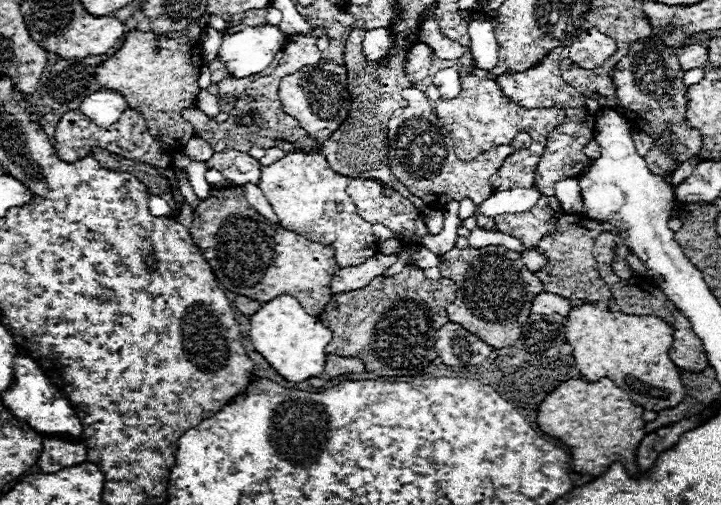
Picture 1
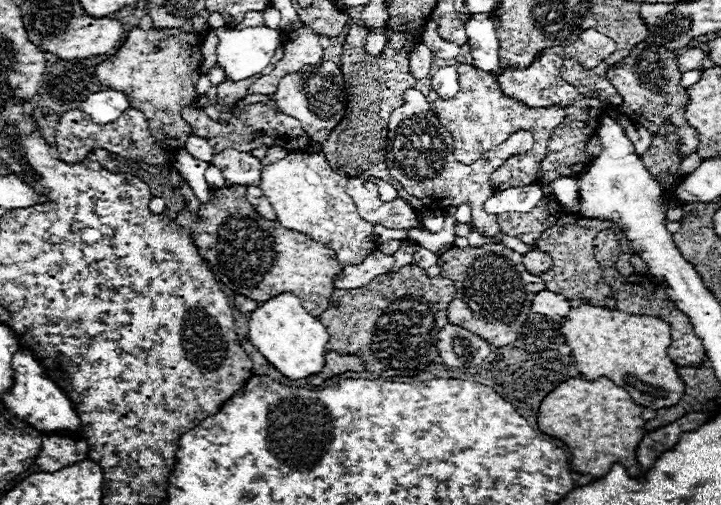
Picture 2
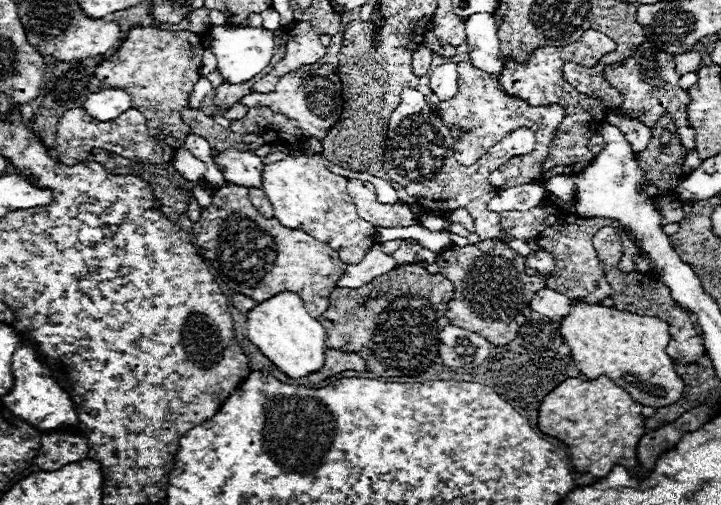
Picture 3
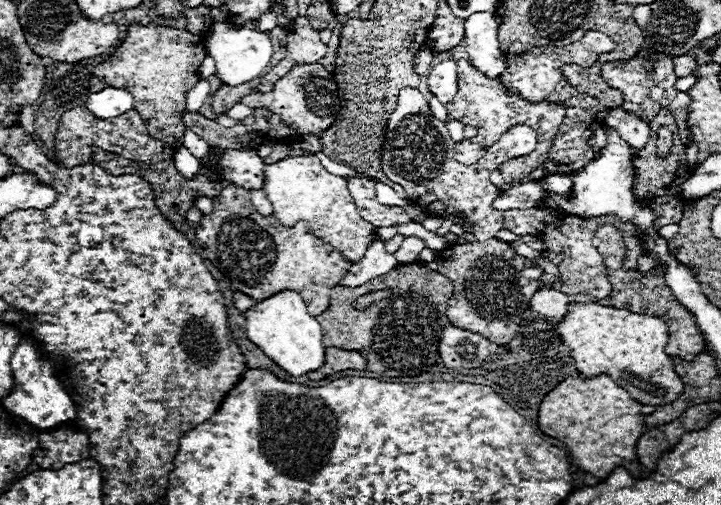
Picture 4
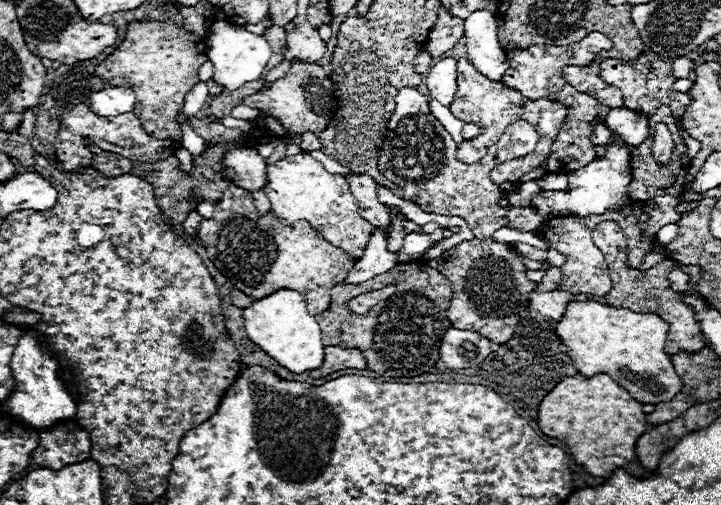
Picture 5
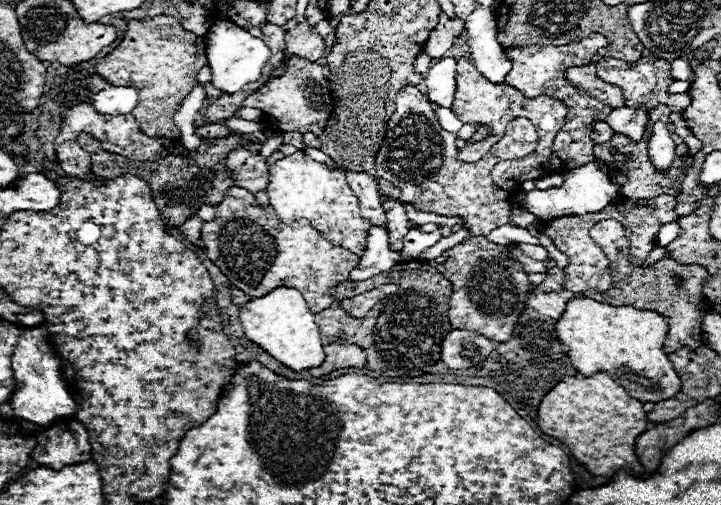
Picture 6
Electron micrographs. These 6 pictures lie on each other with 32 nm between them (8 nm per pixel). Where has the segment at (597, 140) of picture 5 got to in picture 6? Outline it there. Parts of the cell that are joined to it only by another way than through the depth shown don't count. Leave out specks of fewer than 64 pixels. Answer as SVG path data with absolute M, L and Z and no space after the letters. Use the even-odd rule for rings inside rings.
M596 122L596 124L594 124L594 130L592 130L592 140L594 140L594 144L608 142L612 136L614 136L614 130L612 130L606 122Z

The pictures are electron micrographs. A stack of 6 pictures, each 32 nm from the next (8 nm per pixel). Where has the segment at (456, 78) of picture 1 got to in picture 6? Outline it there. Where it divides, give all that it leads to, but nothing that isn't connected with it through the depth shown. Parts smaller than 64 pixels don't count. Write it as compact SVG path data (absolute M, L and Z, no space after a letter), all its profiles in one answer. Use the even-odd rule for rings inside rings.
M445 57L436 62L424 82L428 86L428 98L444 108L450 108L454 102L454 94L456 94L456 60L451 57Z

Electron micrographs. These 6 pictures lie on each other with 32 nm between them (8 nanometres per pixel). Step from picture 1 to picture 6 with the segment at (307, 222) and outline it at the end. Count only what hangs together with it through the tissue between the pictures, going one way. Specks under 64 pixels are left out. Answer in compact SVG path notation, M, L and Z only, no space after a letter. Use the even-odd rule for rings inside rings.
M300 150L292 156L276 160L270 166L270 182L266 186L266 192L270 206L282 222L296 222L300 218L306 218L334 246L342 246L356 256L364 254L368 230L372 224L360 216L358 200L352 194L344 172L330 172L322 162L312 160L306 152Z

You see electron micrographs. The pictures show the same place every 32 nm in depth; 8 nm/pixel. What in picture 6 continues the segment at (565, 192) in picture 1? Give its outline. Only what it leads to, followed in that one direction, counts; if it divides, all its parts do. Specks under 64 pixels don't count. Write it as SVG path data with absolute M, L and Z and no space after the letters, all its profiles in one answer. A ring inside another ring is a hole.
M550 174L536 180L536 188L560 188L564 184L564 178L560 174Z

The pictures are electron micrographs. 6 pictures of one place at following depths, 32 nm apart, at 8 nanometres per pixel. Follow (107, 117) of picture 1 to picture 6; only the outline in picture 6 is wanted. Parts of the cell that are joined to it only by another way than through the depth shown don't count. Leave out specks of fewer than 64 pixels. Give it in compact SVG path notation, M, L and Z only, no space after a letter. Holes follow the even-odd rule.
M110 86L110 88L94 94L90 102L98 110L98 114L118 116L118 114L130 114L136 108L138 94L136 94L134 88Z

